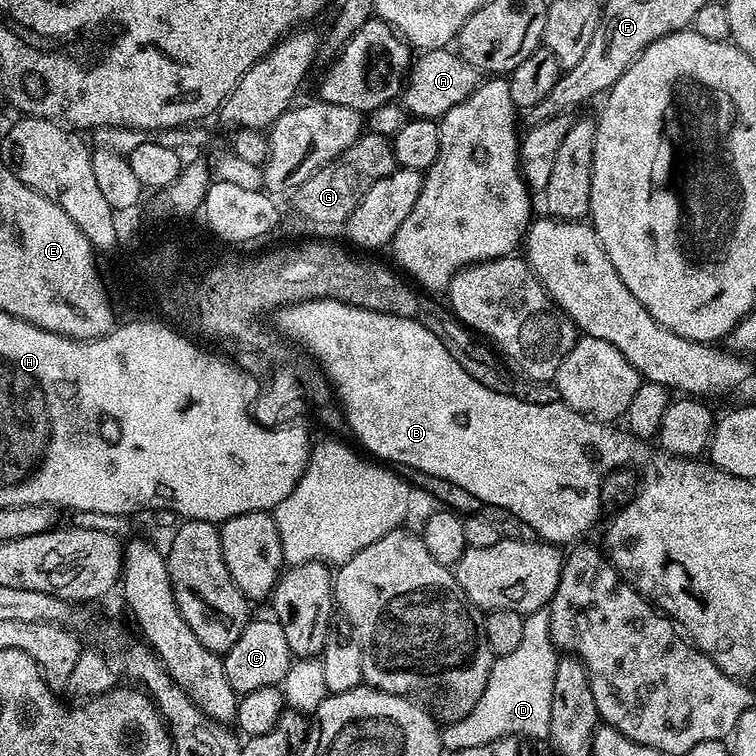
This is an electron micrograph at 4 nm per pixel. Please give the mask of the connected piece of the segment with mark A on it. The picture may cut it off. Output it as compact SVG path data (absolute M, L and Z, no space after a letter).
M451 47L429 48L413 59L402 89L405 113L422 120L439 121L453 106L458 106L482 83L482 73L466 62Z

